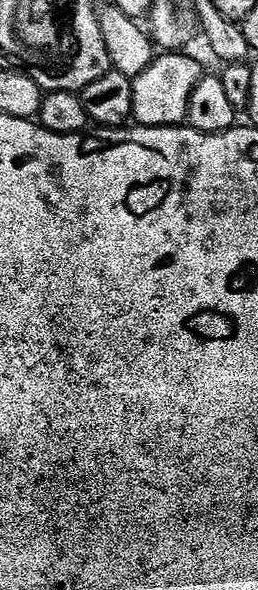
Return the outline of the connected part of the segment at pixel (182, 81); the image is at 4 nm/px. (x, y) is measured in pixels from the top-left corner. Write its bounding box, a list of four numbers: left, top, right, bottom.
[131,53,205,127]

